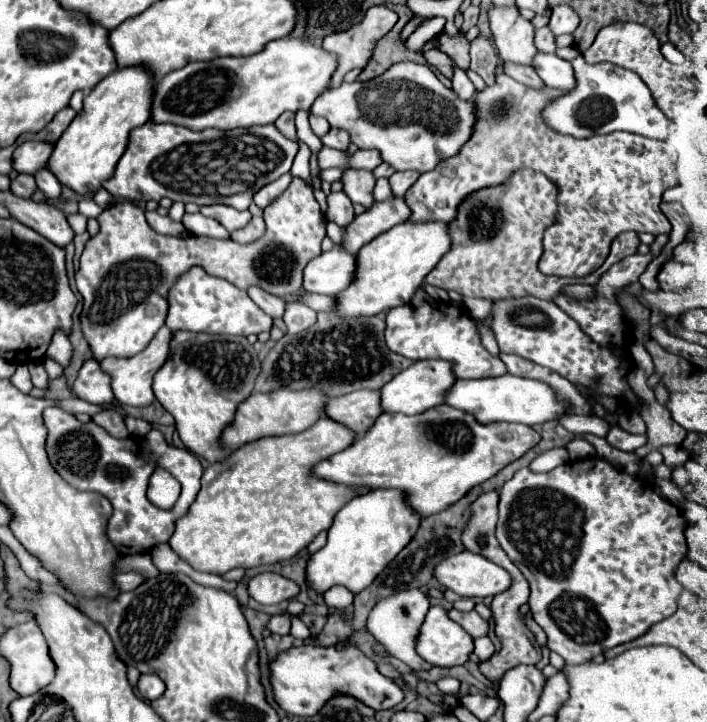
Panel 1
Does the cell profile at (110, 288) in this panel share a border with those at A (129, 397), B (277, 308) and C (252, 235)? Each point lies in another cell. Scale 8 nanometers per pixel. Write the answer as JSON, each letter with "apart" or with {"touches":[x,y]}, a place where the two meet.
{"A":{"touches":[137,352]},"B":{"touches":[265,290]},"C":{"touches":[256,239]}}

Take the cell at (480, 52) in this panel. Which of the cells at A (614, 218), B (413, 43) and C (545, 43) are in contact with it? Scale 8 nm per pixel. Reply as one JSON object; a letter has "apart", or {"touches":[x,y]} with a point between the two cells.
{"A":{"touches":[494,81]},"B":"apart","C":"apart"}

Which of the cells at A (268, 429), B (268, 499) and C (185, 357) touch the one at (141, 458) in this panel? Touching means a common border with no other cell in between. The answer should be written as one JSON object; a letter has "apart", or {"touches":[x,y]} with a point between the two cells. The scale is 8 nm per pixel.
{"A":"apart","B":{"touches":[188,507]},"C":{"touches":[191,451]}}

